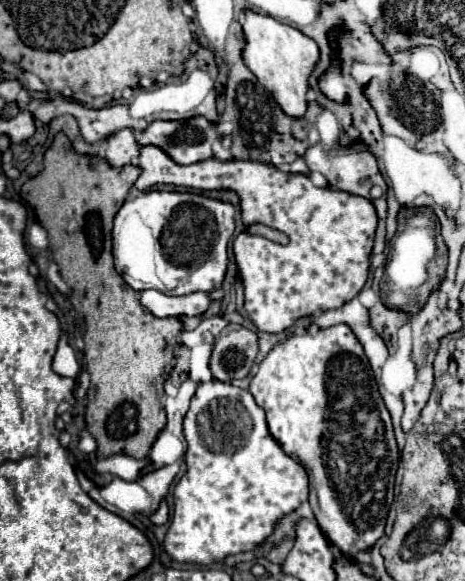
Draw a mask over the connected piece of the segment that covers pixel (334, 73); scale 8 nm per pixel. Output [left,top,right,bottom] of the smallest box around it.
[319,30,347,102]

